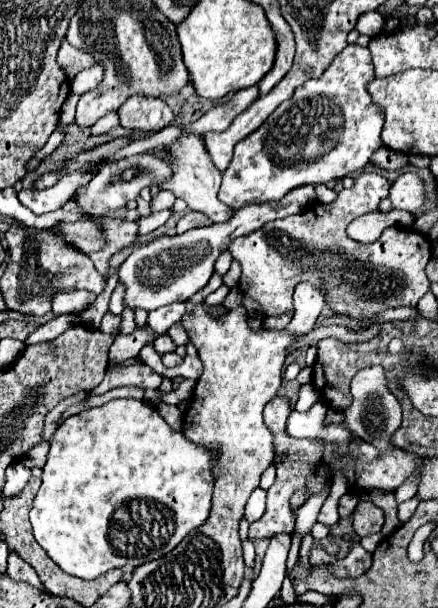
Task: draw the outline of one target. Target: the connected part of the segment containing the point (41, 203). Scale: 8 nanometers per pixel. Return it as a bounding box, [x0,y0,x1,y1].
[19,170,95,214]

